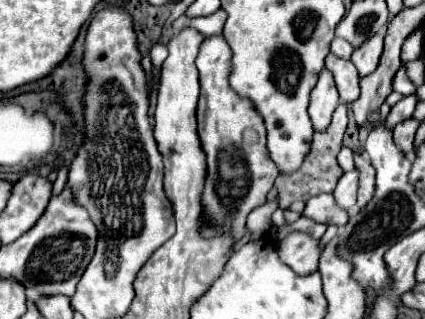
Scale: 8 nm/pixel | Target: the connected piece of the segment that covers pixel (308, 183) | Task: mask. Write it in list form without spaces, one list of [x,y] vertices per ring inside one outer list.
[[[341,103],[335,113],[333,113],[333,119],[331,119],[331,125],[323,131],[323,133],[317,133],[313,135],[313,143],[311,143],[311,149],[309,153],[305,155],[301,167],[293,173],[281,173],[275,181],[275,187],[279,191],[279,207],[281,209],[287,209],[293,201],[307,201],[309,197],[315,197],[319,193],[333,193],[337,181],[341,179],[343,175],[343,169],[339,167],[337,163],[337,153],[341,149],[341,141],[343,141],[343,133],[345,133],[345,127],[347,127],[347,105]]]

